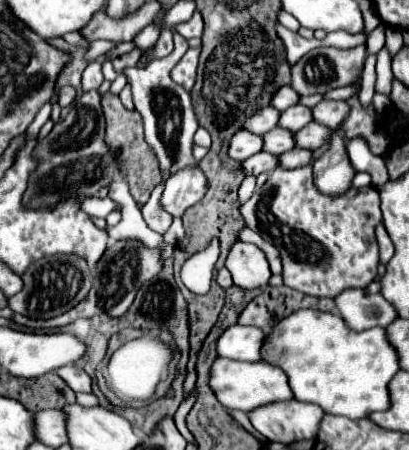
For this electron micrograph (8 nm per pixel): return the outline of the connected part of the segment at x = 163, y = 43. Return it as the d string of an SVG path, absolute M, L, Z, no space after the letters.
M164 29L156 41L154 47L150 47L144 55L142 55L142 65L154 61L154 59L162 59L166 55L172 53L172 31L170 29Z

